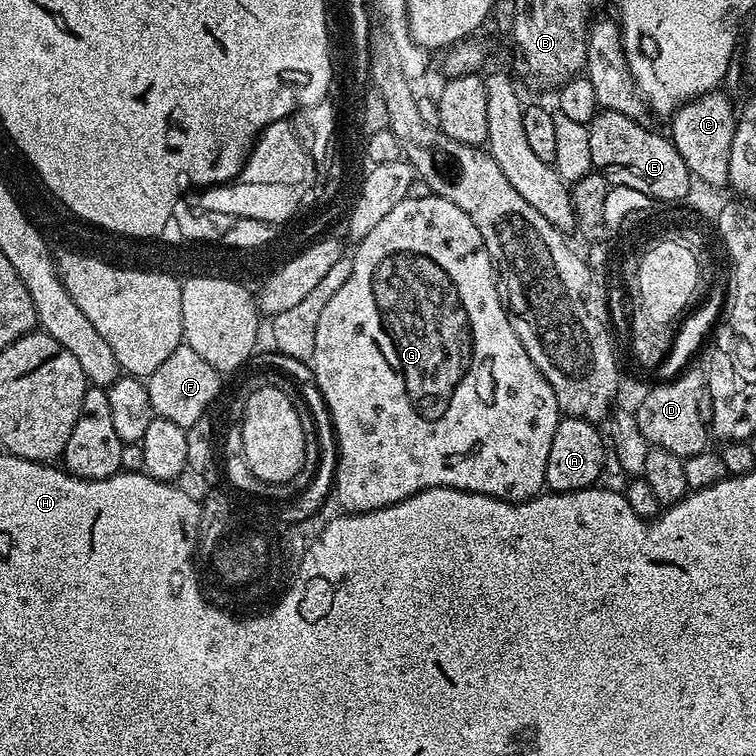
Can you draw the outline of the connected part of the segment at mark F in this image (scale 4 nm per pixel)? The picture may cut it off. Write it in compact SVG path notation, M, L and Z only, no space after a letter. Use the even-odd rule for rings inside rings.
M181 346L154 370L152 375L147 377L146 383L150 394L150 406L153 413L161 420L169 420L177 424L179 428L186 429L193 422L205 419L208 407L216 400L220 392L221 373L206 362L206 358L190 347Z

